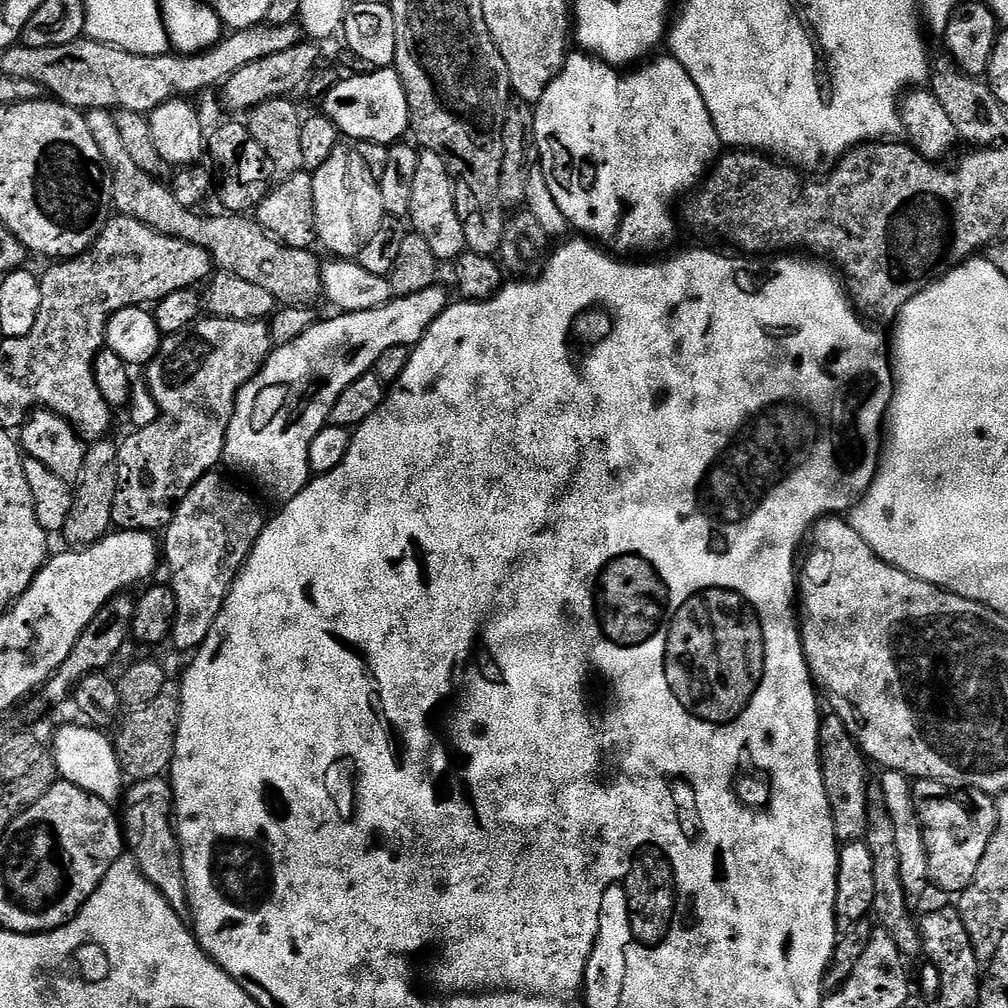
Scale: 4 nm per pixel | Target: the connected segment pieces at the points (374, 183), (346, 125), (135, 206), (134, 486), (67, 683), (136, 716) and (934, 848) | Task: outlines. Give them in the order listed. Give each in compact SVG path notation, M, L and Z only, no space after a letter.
M348 142L341 143L340 147L334 150L334 154L330 154L330 158L326 158L326 162L322 162L322 166L311 173L311 178L314 182L314 214L316 215L317 241L321 245L324 243L325 250L333 252L331 254L333 257L359 257L361 250L366 246L366 242L370 242L370 238L374 238L374 230L378 230L378 226L386 215L382 206L380 182L374 178L374 174L370 174L366 162L362 162L359 147Z
M395 67L377 68L374 73L349 75L346 79L337 79L336 85L322 98L323 115L329 116L340 127L341 133L352 142L369 140L391 146L403 141L410 128L408 103L406 90Z
M106 108L91 109L86 115L86 126L90 126L90 135L98 150L102 150L102 158L108 167L108 175L112 177L112 206L121 216L129 216L146 226L150 226L156 232L167 236L173 236L179 240L185 240L191 244L202 246L212 256L213 265L219 271L229 272L238 278L246 278L246 282L254 282L254 286L262 286L262 290L270 290L277 302L284 306L308 306L311 300L320 300L322 289L320 287L320 269L322 260L315 256L315 251L306 248L291 248L280 240L269 236L261 224L255 219L244 214L219 214L220 216L199 216L199 211L182 206L178 198L174 198L171 187L155 176L146 174L130 158L126 145L122 143L122 137L118 135L118 122L115 115Z
M201 318L178 330L178 334L164 336L156 357L146 365L147 395L156 404L159 416L152 424L133 431L116 450L118 488L114 490L112 523L122 532L147 532L168 527L176 508L186 494L207 472L224 460L228 427L234 414L236 395L258 374L273 350L272 335L263 320L221 320Z
M121 594L110 598L110 602L106 602L106 606L102 606L102 610L98 610L98 614L94 614L94 618L90 618L90 626L86 626L86 630L82 630L82 634L78 638L78 642L74 646L74 650L66 658L66 662L62 662L62 666L58 666L58 670L48 677L48 681L42 686L44 692L44 700L48 704L60 704L64 699L69 699L70 693L75 689L76 683L82 678L91 674L91 672L104 672L116 660L116 655L124 648L124 643L129 642L132 633L132 619L135 616L136 600L128 594Z
M169 678L162 686L162 694L141 708L131 709L128 717L119 721L114 743L120 769L129 781L154 780L163 777L172 767L176 731L180 721L180 686Z
M927 778L917 779L912 786L914 806L924 828L924 841L930 862L929 881L935 887L937 884L944 892L959 894L966 891L970 882L974 882L974 874L978 874L982 854L986 854L986 846L992 837L994 820L990 815L987 795L968 794L965 800L959 800L948 792L951 791L940 781Z

